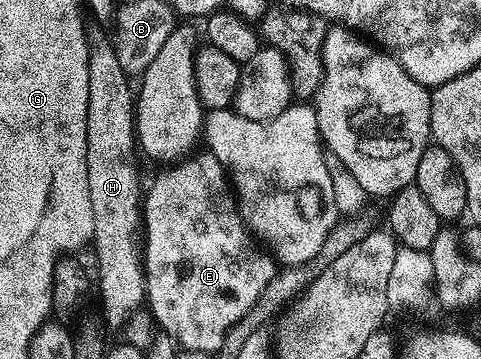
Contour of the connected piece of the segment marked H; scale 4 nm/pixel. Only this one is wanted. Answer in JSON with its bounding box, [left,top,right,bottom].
[86,22,146,329]

